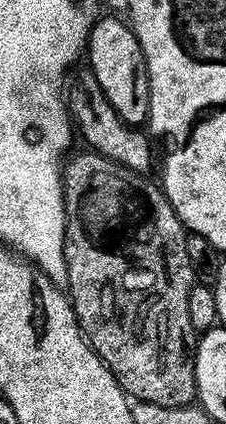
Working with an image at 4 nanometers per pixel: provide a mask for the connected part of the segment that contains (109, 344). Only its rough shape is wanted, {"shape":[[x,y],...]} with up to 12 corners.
{"shape":[[64,165],[65,288],[134,401],[198,396],[188,230],[145,176]]}

